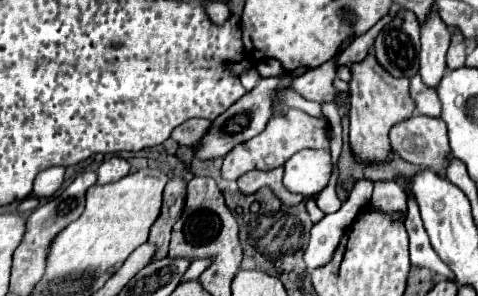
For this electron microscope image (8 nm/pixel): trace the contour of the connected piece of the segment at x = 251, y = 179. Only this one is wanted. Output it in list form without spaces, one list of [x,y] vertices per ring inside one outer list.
[[[278,167],[276,170],[253,170],[247,172],[240,178],[240,190],[244,194],[254,194],[260,188],[270,186],[274,194],[281,199],[284,205],[296,206],[303,201],[304,196],[292,193],[285,188],[282,182],[283,174],[283,167]]]

